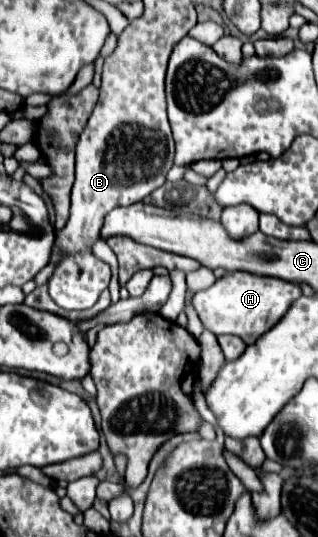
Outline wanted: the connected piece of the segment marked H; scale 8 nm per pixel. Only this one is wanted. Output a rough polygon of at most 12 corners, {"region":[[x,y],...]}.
{"region":[[229,272],[193,296],[203,326],[253,344],[301,288]]}

